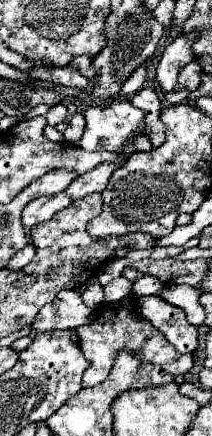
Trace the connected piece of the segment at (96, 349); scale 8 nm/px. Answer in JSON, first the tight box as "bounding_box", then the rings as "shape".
{"bounding_box":[76,295,194,387],"shape":[[[130,295],[114,305],[102,305],[96,311],[94,323],[76,329],[76,333],[80,337],[80,349],[82,349],[84,357],[92,363],[84,373],[84,379],[82,379],[84,387],[94,387],[94,385],[102,383],[108,377],[108,371],[112,369],[114,359],[120,351],[136,351],[136,353],[140,353],[140,357],[144,361],[160,365],[166,373],[172,373],[172,375],[184,375],[192,369],[192,365],[194,365],[192,355],[182,355],[172,345],[168,345],[166,337],[158,329],[154,329],[150,321],[138,319],[136,309],[138,309],[136,301]]]}

